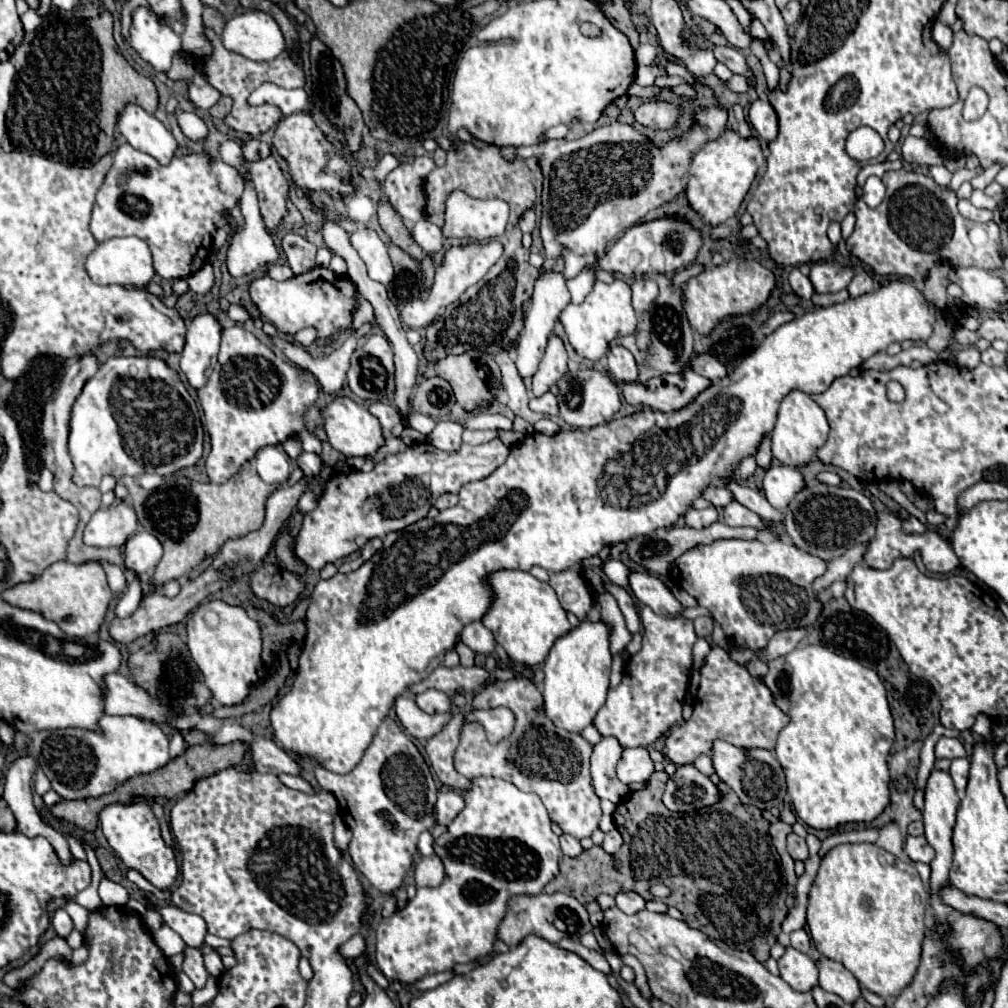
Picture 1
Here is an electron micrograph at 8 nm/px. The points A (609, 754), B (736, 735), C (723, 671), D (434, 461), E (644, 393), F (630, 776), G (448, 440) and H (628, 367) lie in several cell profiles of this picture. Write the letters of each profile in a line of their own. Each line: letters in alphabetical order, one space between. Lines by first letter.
A
B C
D
E
F
G
H

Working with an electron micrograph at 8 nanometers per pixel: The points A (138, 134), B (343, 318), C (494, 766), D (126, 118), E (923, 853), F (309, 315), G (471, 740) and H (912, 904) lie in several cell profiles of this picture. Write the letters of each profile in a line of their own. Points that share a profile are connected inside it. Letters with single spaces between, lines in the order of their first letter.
A D
B F
C G
E
H

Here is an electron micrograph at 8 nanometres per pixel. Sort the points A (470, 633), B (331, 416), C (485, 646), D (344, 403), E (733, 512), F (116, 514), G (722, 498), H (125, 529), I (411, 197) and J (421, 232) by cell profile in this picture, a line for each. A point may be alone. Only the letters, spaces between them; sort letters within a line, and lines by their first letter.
A C
B D
E
F H
G
I
J

